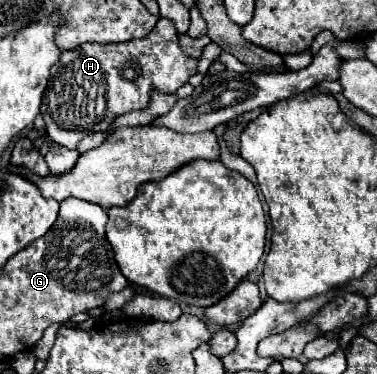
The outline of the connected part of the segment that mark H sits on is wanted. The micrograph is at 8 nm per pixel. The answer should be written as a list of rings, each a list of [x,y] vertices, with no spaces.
[[[161,18],[153,28],[153,32],[149,32],[149,36],[141,40],[131,40],[121,44],[87,42],[75,50],[63,52],[61,60],[51,68],[51,78],[41,104],[41,116],[45,120],[47,134],[53,138],[53,142],[65,148],[77,148],[79,140],[85,134],[105,130],[109,122],[113,122],[119,114],[131,110],[143,110],[145,106],[149,106],[151,90],[173,94],[177,88],[187,84],[189,78],[197,74],[197,62],[199,62],[197,58],[191,58],[181,50],[175,24],[167,18]]]

